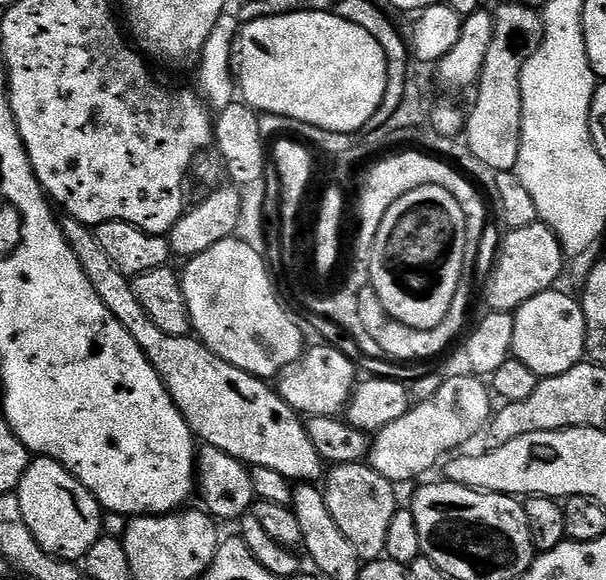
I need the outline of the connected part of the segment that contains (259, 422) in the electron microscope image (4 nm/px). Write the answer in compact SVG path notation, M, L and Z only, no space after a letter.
M69 218L61 221L62 233L66 239L74 245L76 258L80 258L80 266L84 274L88 274L88 282L92 282L92 290L100 294L100 302L112 310L116 322L136 338L136 346L148 358L148 362L156 370L156 374L164 382L172 402L180 410L180 414L188 422L188 426L194 431L195 437L203 445L220 450L232 458L236 458L241 464L250 468L263 468L264 470L276 470L276 474L284 474L284 478L291 482L318 482L324 476L324 461L322 455L312 446L312 438L308 438L303 417L292 411L286 403L278 397L277 391L270 388L265 379L248 374L220 358L212 350L208 350L201 340L193 335L173 336L164 334L140 306L140 302L134 294L134 285L131 277L125 276L104 254L100 242L94 237L94 228L89 224L82 224L79 220Z

